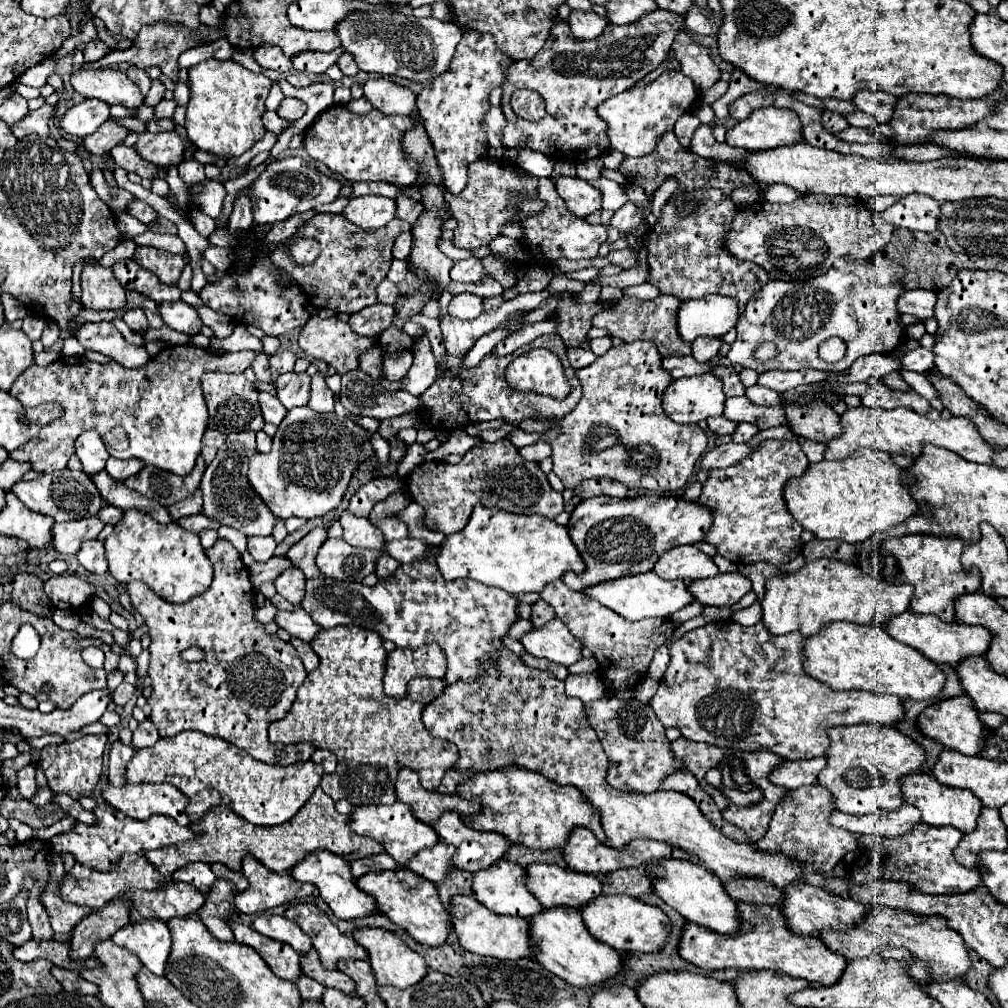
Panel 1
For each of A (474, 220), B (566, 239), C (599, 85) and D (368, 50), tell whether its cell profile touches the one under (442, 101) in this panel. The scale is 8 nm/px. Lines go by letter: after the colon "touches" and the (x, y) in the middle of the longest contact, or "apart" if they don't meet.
A: touches (467, 177)
B: apart
C: touches (505, 72)
D: touches (450, 61)

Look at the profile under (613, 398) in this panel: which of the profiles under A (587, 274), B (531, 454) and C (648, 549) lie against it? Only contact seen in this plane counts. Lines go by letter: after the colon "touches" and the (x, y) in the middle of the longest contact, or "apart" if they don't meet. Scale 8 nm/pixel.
A: apart
B: touches (551, 449)
C: touches (652, 493)

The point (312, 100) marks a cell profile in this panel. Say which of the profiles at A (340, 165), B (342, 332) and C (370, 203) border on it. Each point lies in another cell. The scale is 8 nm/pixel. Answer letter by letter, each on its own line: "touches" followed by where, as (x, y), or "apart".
A: touches (317, 116)
B: apart
C: apart

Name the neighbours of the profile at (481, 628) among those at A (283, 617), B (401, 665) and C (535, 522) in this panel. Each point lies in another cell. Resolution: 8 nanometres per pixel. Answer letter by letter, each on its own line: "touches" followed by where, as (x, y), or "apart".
A: touches (311, 617)
B: touches (429, 644)
C: touches (467, 577)

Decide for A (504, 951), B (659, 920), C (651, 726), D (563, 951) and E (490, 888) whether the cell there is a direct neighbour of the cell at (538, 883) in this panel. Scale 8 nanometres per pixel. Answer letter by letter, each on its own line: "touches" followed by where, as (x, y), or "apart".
A: apart
B: touches (592, 900)
C: apart
D: touches (562, 906)
E: touches (532, 892)

